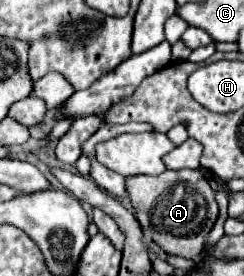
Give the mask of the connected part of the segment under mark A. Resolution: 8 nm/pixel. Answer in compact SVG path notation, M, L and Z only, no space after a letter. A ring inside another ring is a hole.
M179 169L163 171L157 177L129 177L125 185L135 217L141 223L145 237L155 241L169 255L197 259L205 245L205 235L213 229L213 223L219 217L215 191L207 183L207 179L195 169Z

